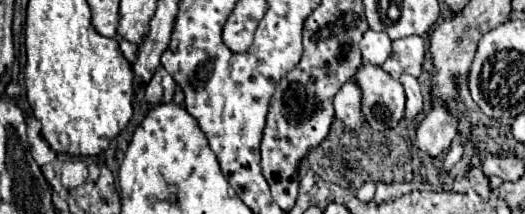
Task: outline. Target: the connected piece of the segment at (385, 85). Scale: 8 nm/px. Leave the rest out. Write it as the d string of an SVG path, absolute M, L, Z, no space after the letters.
M363 62L353 76L361 90L361 112L375 130L395 128L405 114L405 92L399 80L393 80L381 66Z

